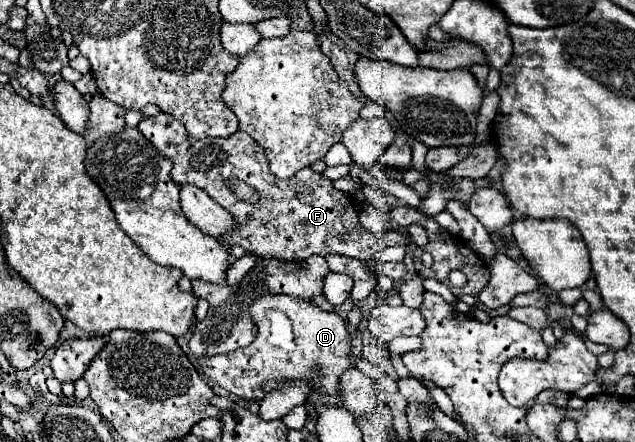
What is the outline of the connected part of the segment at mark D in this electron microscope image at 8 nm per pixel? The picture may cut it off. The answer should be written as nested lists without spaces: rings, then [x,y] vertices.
[[[262,295],[252,303],[250,315],[258,325],[256,339],[248,347],[240,347],[228,355],[198,359],[204,377],[212,379],[226,391],[252,401],[260,401],[264,397],[262,385],[268,379],[312,379],[314,389],[320,389],[324,381],[326,395],[340,395],[340,375],[346,371],[346,367],[350,367],[352,341],[346,321],[338,313],[326,313],[312,301],[290,295]]]

